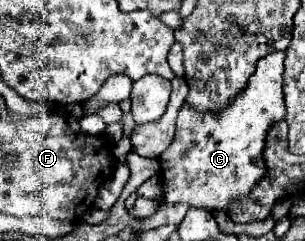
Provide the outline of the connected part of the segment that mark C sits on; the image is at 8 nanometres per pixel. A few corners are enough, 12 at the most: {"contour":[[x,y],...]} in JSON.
{"contour":[[286,51],[220,117],[178,113],[168,203],[228,209],[264,177]]}

